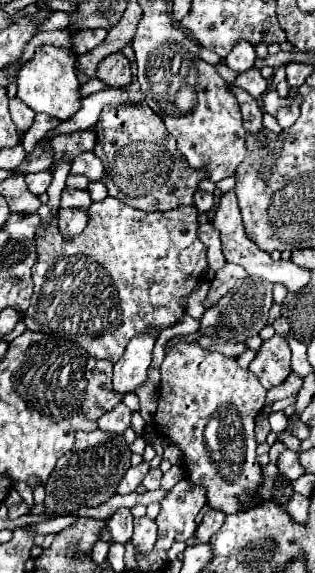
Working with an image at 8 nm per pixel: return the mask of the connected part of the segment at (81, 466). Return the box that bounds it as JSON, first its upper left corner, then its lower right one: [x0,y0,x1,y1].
[45,429,131,515]

